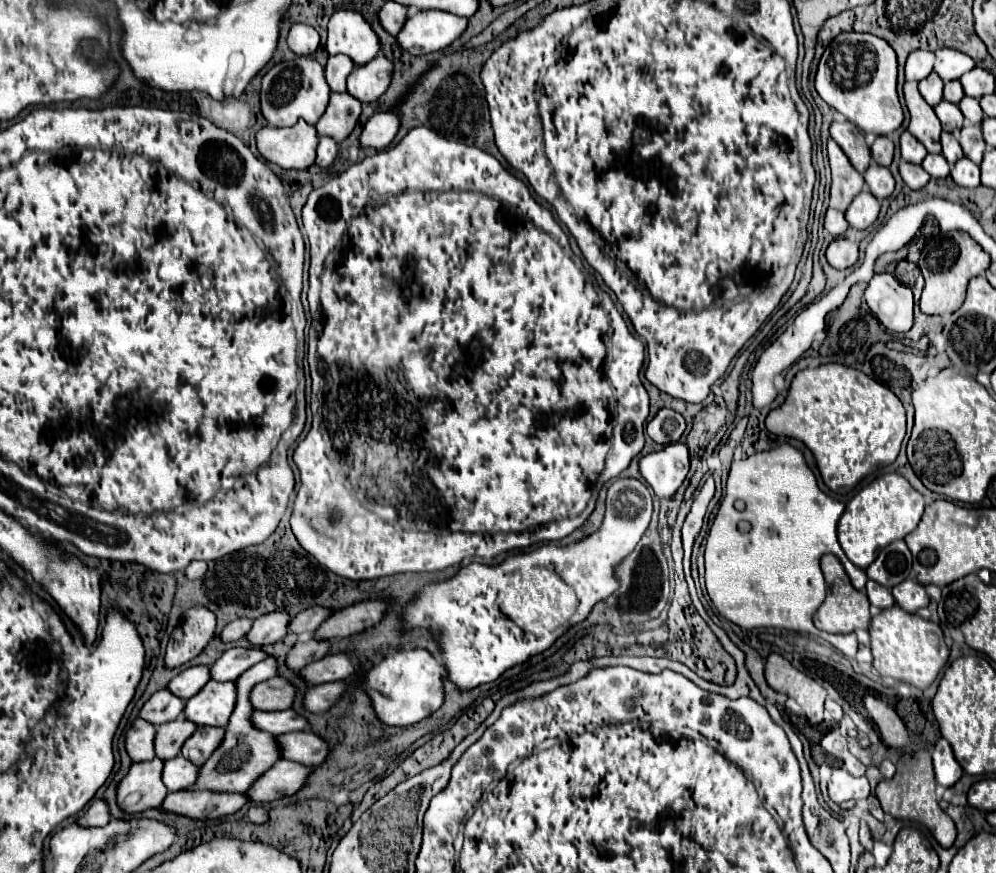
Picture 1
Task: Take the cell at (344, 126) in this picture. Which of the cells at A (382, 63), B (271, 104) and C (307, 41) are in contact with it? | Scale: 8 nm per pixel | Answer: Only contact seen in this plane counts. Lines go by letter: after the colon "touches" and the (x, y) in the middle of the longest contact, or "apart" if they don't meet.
A: touches (355, 97)
B: touches (324, 109)
C: apart

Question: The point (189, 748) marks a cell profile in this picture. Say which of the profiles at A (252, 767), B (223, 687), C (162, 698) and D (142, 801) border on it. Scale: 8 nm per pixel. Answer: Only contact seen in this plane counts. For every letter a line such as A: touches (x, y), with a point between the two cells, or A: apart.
A: touches (217, 747)
B: touches (211, 725)
C: apart
D: apart

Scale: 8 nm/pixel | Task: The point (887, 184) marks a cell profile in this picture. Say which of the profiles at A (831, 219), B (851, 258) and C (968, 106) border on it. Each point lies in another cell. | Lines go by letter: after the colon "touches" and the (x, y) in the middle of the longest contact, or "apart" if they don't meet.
A: apart
B: apart
C: apart

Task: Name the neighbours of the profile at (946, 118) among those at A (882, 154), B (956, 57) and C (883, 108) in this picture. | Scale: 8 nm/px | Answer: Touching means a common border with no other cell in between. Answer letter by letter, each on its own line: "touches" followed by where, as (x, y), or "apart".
A: apart
B: apart
C: apart

